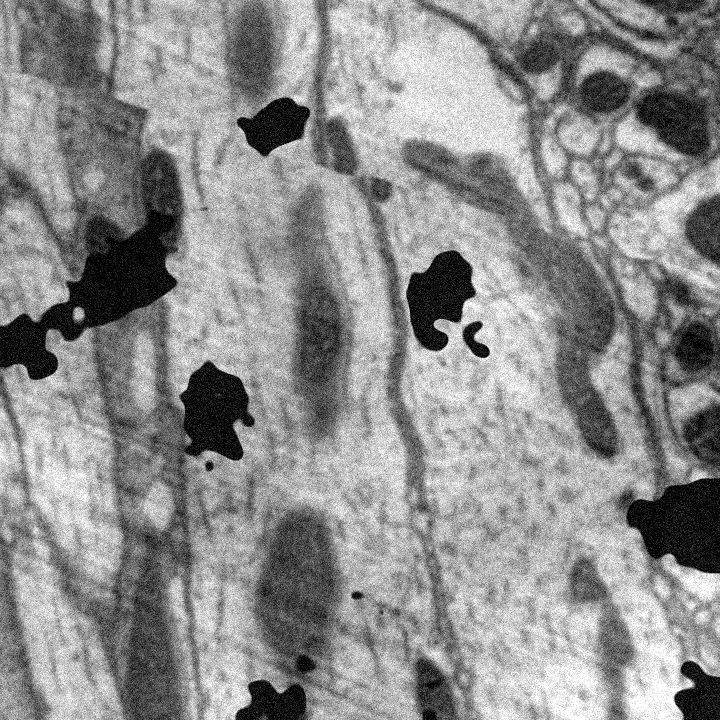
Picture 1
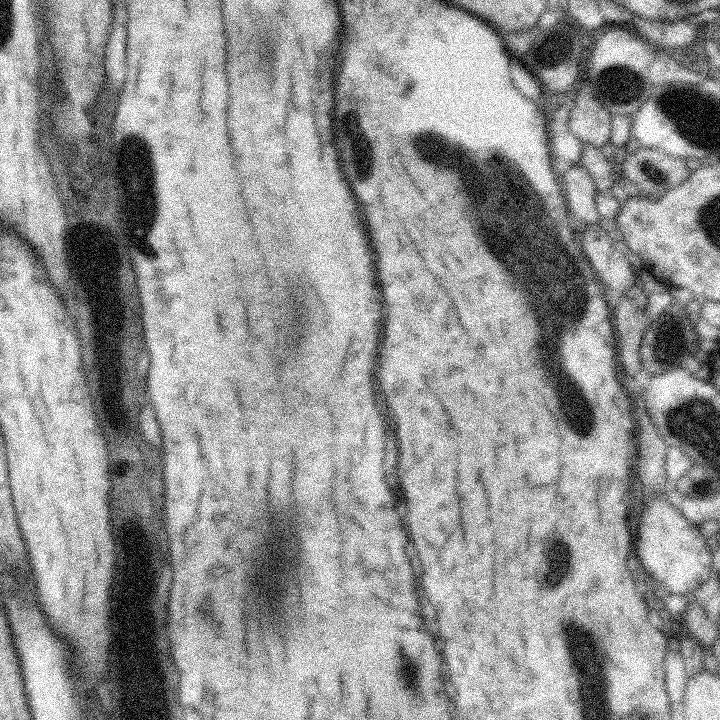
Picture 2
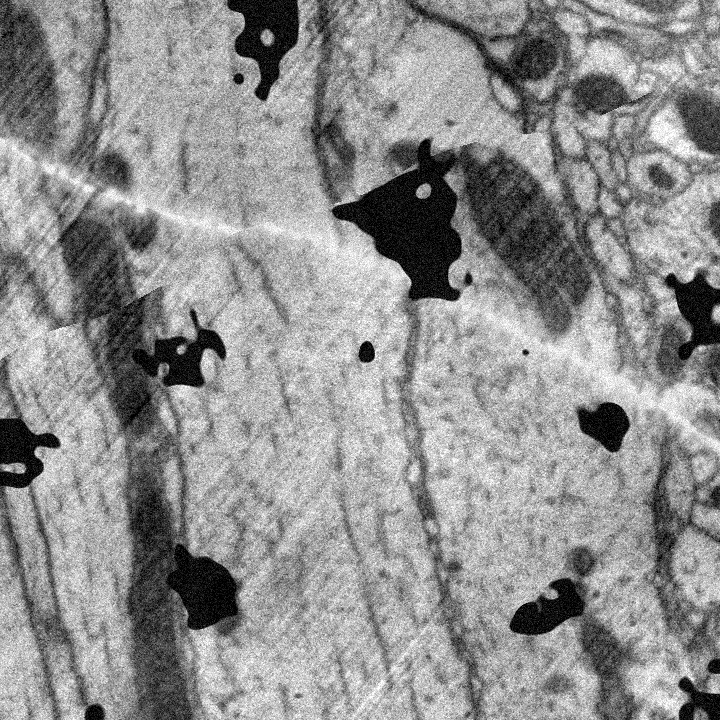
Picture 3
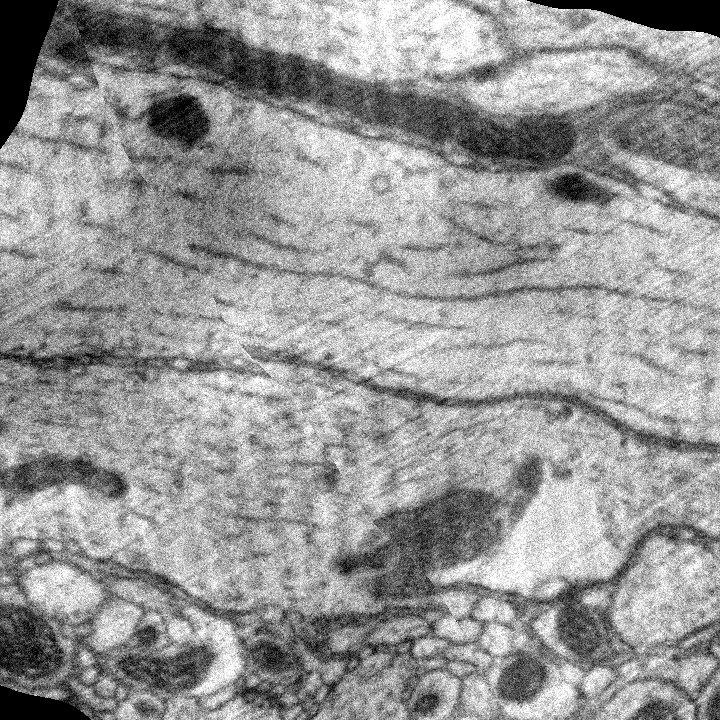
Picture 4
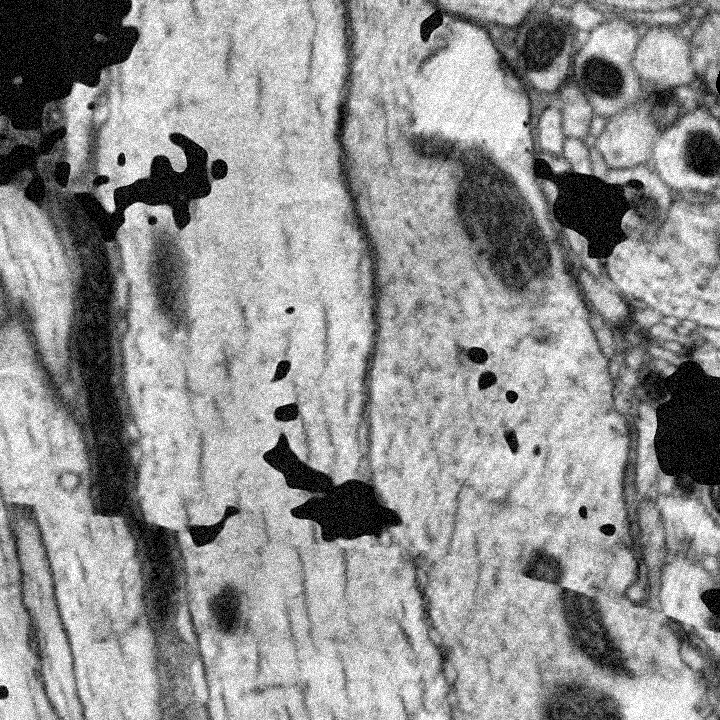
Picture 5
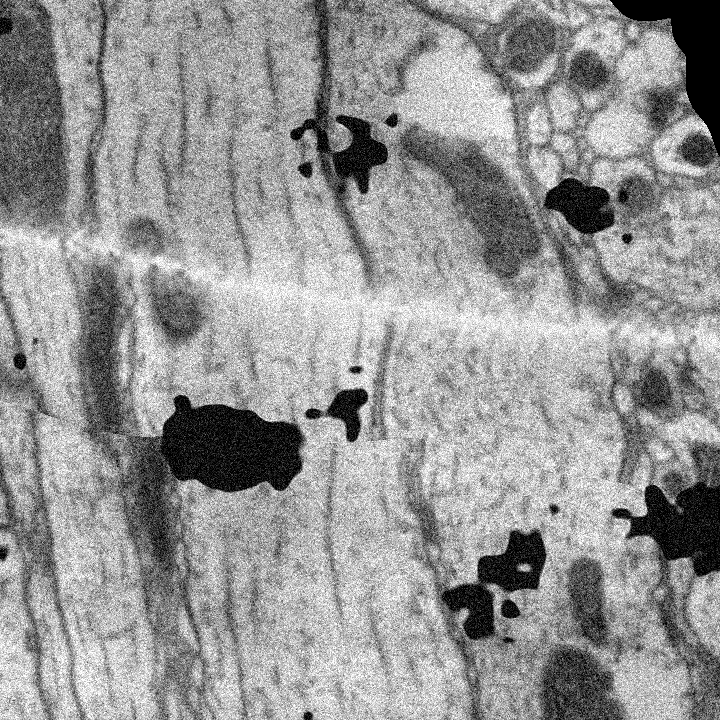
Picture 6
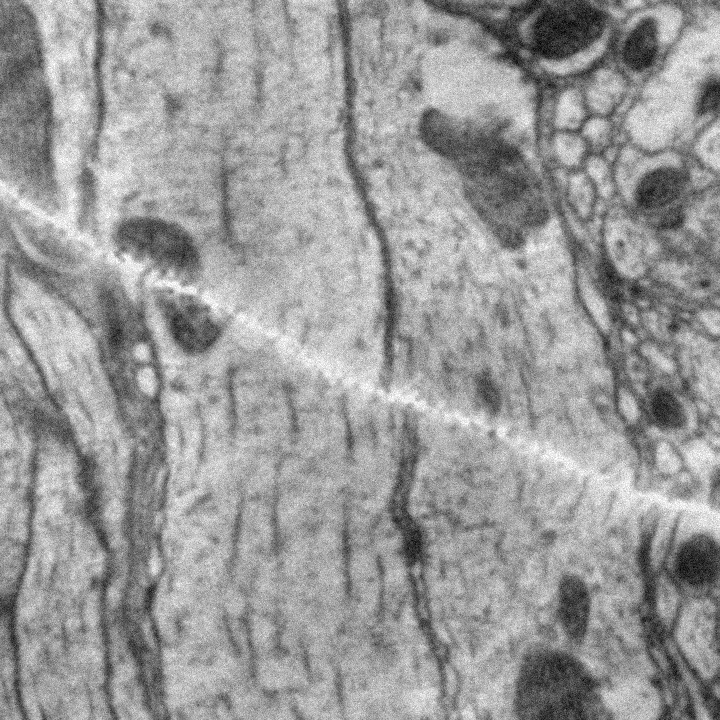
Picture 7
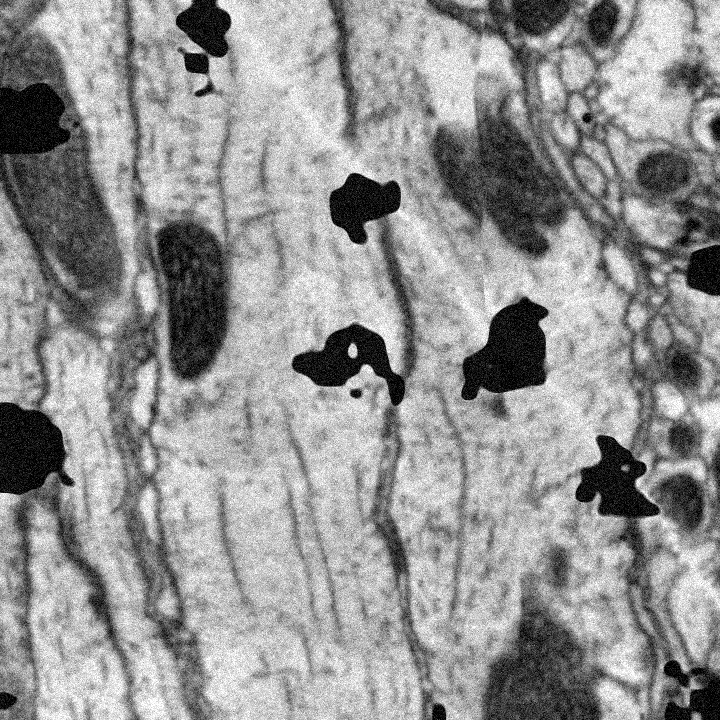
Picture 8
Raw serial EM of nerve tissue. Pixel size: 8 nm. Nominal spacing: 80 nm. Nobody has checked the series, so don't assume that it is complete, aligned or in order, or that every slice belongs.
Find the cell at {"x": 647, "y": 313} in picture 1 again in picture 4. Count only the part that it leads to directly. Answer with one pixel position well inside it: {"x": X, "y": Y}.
{"x": 389, "y": 631}

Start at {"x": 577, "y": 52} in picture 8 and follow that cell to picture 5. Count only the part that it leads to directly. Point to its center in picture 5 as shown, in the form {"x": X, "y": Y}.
{"x": 576, "y": 111}

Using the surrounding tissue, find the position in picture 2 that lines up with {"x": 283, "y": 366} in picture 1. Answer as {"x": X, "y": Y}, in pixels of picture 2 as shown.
{"x": 260, "y": 350}

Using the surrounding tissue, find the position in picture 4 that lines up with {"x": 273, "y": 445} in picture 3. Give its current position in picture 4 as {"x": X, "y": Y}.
{"x": 300, "y": 225}

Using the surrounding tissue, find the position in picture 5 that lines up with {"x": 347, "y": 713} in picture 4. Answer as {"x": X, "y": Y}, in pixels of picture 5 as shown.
{"x": 681, "y": 290}

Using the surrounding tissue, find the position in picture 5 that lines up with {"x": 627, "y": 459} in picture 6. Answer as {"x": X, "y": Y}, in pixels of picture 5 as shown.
{"x": 628, "y": 455}

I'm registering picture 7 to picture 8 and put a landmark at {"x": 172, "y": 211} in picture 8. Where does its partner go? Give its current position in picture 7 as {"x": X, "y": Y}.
{"x": 133, "y": 200}

